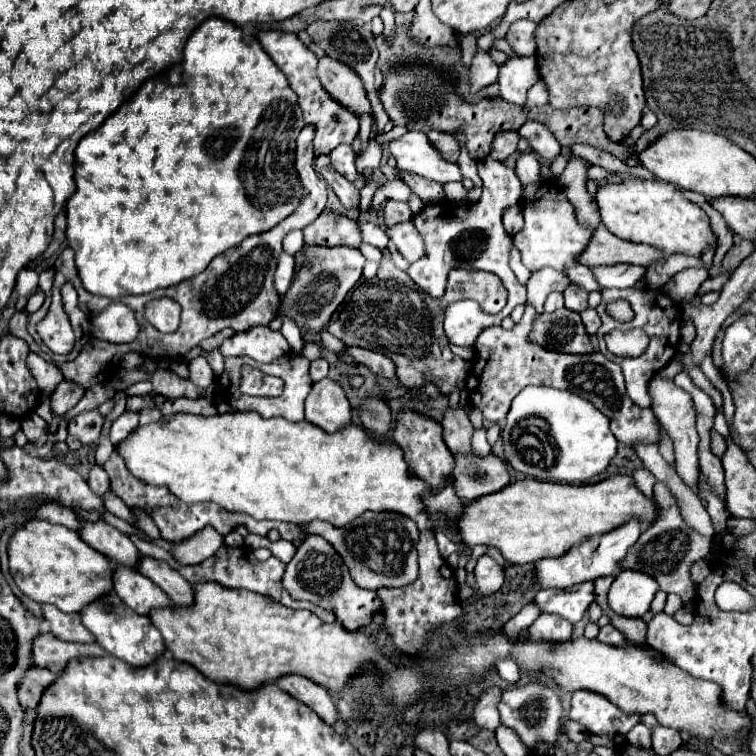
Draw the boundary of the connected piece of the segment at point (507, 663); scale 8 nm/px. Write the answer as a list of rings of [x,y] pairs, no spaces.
[[[512,658],[500,660],[500,664],[498,664],[498,674],[500,674],[500,678],[506,680],[508,684],[516,684],[516,682],[520,680],[518,666],[516,666],[516,662],[512,662]]]

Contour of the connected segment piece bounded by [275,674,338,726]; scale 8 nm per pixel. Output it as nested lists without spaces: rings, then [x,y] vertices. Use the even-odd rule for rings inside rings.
[[[286,675],[276,680],[276,685],[282,690],[288,692],[291,696],[294,696],[296,700],[304,702],[306,706],[310,706],[314,712],[324,712],[324,714],[318,714],[326,724],[334,724],[338,720],[338,712],[336,712],[336,706],[330,698],[330,692],[324,690],[322,686],[316,686],[314,682],[310,682],[308,678],[298,675]]]

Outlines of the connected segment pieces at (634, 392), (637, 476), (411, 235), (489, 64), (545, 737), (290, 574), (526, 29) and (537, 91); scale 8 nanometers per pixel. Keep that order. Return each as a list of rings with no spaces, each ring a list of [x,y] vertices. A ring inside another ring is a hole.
[[[614,288],[614,290],[602,290],[602,302],[598,304],[596,312],[598,312],[600,320],[602,320],[602,326],[600,326],[600,330],[598,330],[598,338],[600,338],[600,340],[604,338],[606,332],[610,332],[610,330],[614,330],[614,328],[624,328],[624,330],[630,330],[630,328],[642,328],[642,330],[648,334],[650,344],[648,344],[646,352],[644,352],[642,356],[634,358],[619,358],[618,356],[614,356],[614,354],[610,354],[610,352],[606,350],[606,344],[600,344],[600,352],[602,352],[608,360],[620,364],[620,368],[622,368],[622,372],[624,372],[624,378],[626,378],[626,390],[628,390],[628,396],[630,396],[640,408],[648,408],[648,406],[650,406],[648,382],[650,382],[652,376],[654,376],[656,372],[660,372],[660,370],[662,370],[662,368],[676,356],[676,352],[678,352],[680,324],[682,324],[680,306],[678,306],[670,296],[666,296],[666,294],[662,294],[662,292],[654,290],[654,288],[650,288],[650,290],[646,290],[646,288],[642,288],[642,290],[636,290],[636,288],[616,290],[616,288]],[[618,298],[624,298],[624,300],[628,300],[628,302],[632,304],[632,308],[634,308],[634,312],[636,312],[636,316],[634,316],[632,322],[620,324],[620,322],[612,320],[612,318],[606,314],[606,304],[612,302],[612,300],[618,300]]]
[[[636,470],[634,472],[634,482],[636,482],[636,486],[644,492],[644,488],[654,488],[654,484],[656,484],[656,478],[648,472],[648,470]]]
[[[402,222],[394,226],[386,226],[388,238],[394,242],[398,252],[412,264],[424,256],[424,242],[420,234],[416,234],[416,228],[412,222]]]
[[[478,50],[474,60],[472,60],[472,66],[470,66],[472,92],[482,90],[484,86],[488,86],[488,84],[492,84],[496,80],[498,80],[498,64],[490,58],[488,52]]]
[[[532,680],[526,686],[516,686],[510,688],[502,694],[500,702],[498,702],[498,712],[500,712],[500,720],[504,726],[510,726],[512,730],[516,730],[522,738],[522,742],[528,748],[534,748],[538,742],[548,742],[554,744],[560,736],[562,730],[562,702],[556,696],[554,690],[544,688],[540,682]]]
[[[316,534],[308,536],[302,542],[296,556],[286,566],[284,588],[290,592],[294,600],[308,600],[326,610],[332,610],[338,622],[342,622],[342,626],[346,626],[346,630],[350,632],[356,632],[358,628],[368,626],[374,614],[380,612],[382,608],[382,602],[376,596],[376,592],[364,590],[358,584],[354,584],[344,560],[336,554],[336,550],[332,550],[332,546],[322,536],[316,536]]]
[[[518,20],[506,32],[506,42],[518,56],[534,56],[536,54],[536,38],[534,38],[536,22]]]
[[[538,80],[530,90],[528,90],[528,106],[544,106],[548,104],[548,88],[542,80]]]

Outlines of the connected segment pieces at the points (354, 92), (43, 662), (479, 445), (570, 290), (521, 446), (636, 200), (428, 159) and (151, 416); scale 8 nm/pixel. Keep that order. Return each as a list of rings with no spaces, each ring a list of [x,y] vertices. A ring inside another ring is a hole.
[[[324,56],[318,62],[318,78],[328,96],[338,104],[348,108],[356,116],[372,114],[372,106],[364,94],[360,78],[356,78],[356,74],[348,70],[348,66],[340,66],[340,62],[332,62],[332,58]]]
[[[46,632],[34,642],[32,650],[36,658],[36,666],[52,670],[54,674],[62,674],[72,658],[90,658],[90,656],[106,656],[106,650],[98,644],[72,644],[60,642],[54,634]]]
[[[476,428],[474,434],[472,434],[472,450],[478,454],[478,456],[486,456],[490,454],[490,444],[486,440],[486,428]]]
[[[570,284],[564,290],[564,298],[566,298],[566,308],[574,312],[582,312],[588,306],[588,292],[576,284]]]
[[[528,386],[524,388],[512,402],[512,408],[506,418],[506,426],[502,430],[502,442],[504,442],[504,454],[510,466],[518,472],[524,472],[526,476],[532,476],[542,482],[560,482],[560,484],[584,484],[592,476],[602,474],[612,458],[616,456],[618,440],[610,432],[608,418],[592,406],[592,402],[570,394],[566,390],[546,388],[546,386]]]
[[[632,178],[620,184],[602,186],[598,190],[598,208],[602,222],[620,240],[654,246],[666,256],[686,254],[700,258],[712,244],[718,244],[718,236],[712,232],[706,212],[662,180]]]
[[[406,132],[404,136],[392,140],[388,148],[398,162],[398,168],[404,172],[414,172],[440,184],[452,180],[462,182],[462,172],[458,164],[444,162],[440,154],[436,154],[436,148],[428,142],[424,132]]]
[[[158,407],[146,408],[139,412],[139,426],[160,420],[162,413]]]

